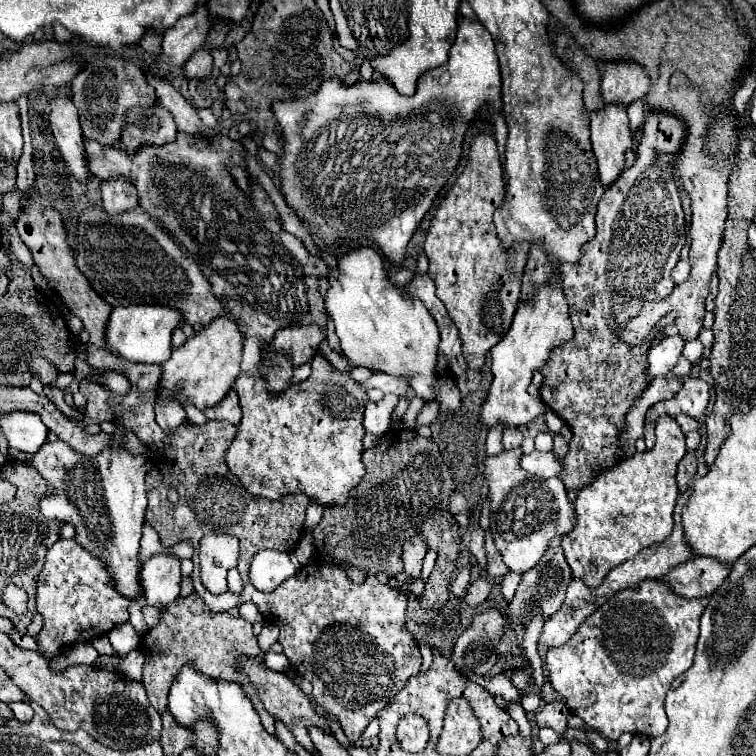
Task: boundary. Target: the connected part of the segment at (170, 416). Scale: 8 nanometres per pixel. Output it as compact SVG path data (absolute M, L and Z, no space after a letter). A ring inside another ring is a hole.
M158 401L156 403L156 423L164 431L174 431L186 419L186 411L178 401Z

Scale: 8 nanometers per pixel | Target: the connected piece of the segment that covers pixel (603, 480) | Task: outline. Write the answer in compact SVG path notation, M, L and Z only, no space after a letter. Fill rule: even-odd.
M662 415L656 419L656 445L652 451L636 453L624 461L620 461L616 467L602 471L592 485L586 485L578 491L578 497L574 501L578 523L570 535L562 539L562 549L568 565L572 567L574 579L582 579L588 587L598 587L602 579L618 567L620 563L632 559L638 555L644 547L650 547L652 543L664 541L672 533L672 513L678 499L678 485L676 485L676 467L680 459L686 455L686 441L680 425L674 417ZM586 555L592 557L592 561L586 561Z

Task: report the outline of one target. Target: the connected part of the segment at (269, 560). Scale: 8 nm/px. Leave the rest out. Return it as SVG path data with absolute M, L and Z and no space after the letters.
M260 551L250 563L250 583L258 591L272 592L300 571L300 563L290 551Z

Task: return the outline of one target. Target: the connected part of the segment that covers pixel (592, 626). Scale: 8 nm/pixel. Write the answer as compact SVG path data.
M658 579L642 581L636 589L624 589L596 609L566 645L548 651L546 669L550 683L564 697L568 709L582 717L588 727L602 733L608 741L616 741L622 733L658 737L668 729L668 717L664 711L666 691L670 689L670 683L692 665L700 617L706 605L708 597L678 597Z

